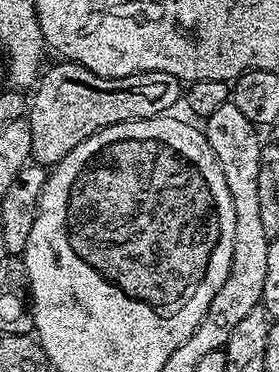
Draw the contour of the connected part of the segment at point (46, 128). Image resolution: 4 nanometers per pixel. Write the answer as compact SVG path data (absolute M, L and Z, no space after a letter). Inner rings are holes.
M56 62L39 77L26 119L32 134L32 160L54 166L86 138L127 120L145 120L171 113L182 100L182 81L165 72L139 72L126 78L102 78L80 64Z

